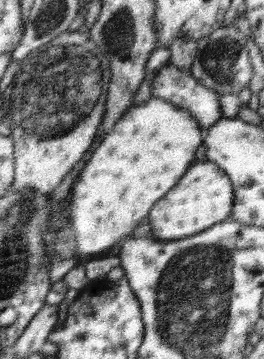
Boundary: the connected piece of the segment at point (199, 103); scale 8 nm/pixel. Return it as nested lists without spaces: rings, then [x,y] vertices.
[[[166,62],[150,73],[153,74],[153,96],[187,110],[199,122],[204,132],[216,125],[217,120],[221,120],[220,95],[200,83],[190,71],[180,70]]]

